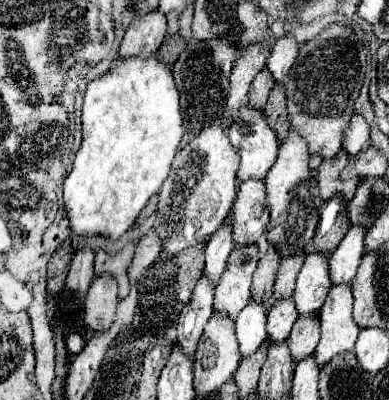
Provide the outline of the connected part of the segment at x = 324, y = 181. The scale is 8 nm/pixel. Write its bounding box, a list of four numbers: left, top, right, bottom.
[316,153,358,205]

